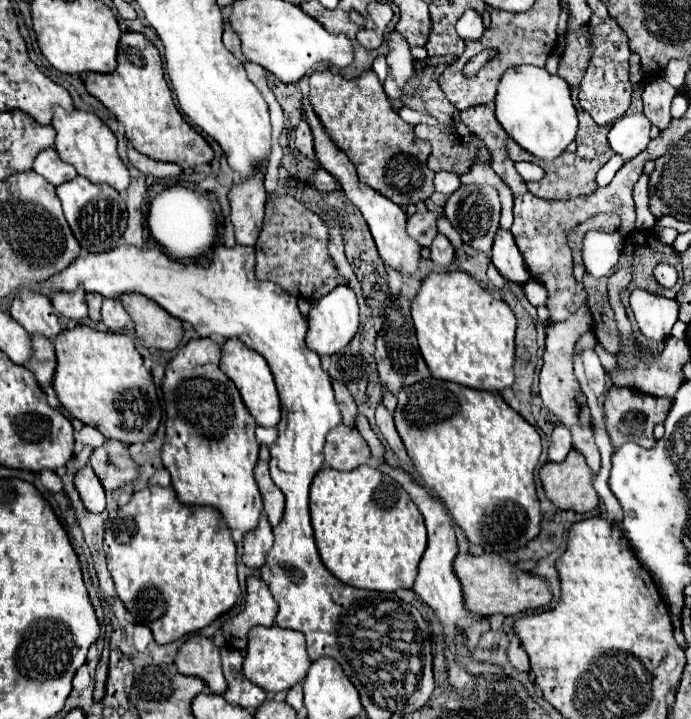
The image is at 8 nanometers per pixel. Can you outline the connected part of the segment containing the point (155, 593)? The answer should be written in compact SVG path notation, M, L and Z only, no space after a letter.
M146 486L144 490L134 492L132 500L118 508L112 528L106 530L104 552L120 600L134 622L150 626L158 644L170 644L188 632L208 626L218 616L226 614L240 596L236 546L226 522L214 508L182 504L172 486Z

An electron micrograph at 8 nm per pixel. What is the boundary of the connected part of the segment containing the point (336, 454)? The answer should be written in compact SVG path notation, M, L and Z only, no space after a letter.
M336 426L324 446L324 458L330 468L350 472L362 464L370 464L370 448L356 428Z

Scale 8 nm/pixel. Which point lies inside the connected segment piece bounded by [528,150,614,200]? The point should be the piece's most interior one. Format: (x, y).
(570, 176)

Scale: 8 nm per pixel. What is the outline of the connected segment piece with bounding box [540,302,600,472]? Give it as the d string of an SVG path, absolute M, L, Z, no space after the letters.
M584 302L568 320L556 322L554 326L548 326L546 330L546 350L544 350L544 364L540 370L540 398L544 406L558 416L558 420L572 432L572 446L580 454L584 454L588 466L592 472L598 472L600 468L600 452L594 444L594 432L590 426L590 410L586 404L586 396L580 390L580 384L572 370L572 350L574 342L584 334L592 330L592 314L588 310L588 302Z

